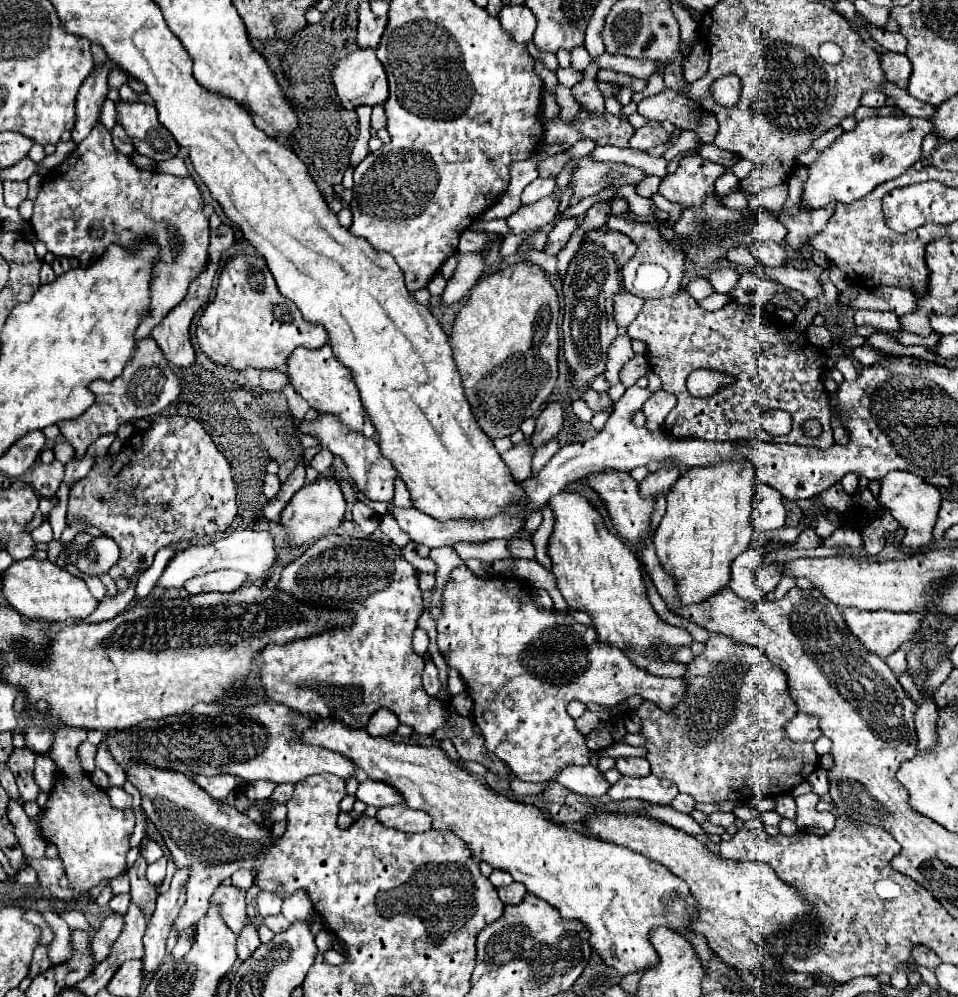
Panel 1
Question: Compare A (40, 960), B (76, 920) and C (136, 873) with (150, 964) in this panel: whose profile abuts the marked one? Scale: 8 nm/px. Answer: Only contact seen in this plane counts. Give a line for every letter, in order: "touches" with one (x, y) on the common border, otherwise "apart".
A: apart
B: apart
C: touches (154, 906)

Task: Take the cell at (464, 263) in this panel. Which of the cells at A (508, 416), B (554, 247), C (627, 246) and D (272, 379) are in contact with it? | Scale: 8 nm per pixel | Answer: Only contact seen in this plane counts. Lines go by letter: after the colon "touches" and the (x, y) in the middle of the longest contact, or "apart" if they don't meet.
A: touches (471, 289)
B: apart
C: apart
D: apart

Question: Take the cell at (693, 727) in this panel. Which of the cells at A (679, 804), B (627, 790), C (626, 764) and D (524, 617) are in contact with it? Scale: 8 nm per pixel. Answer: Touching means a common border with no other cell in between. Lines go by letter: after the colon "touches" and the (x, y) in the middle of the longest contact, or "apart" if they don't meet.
A: touches (688, 794)
B: touches (666, 779)
C: touches (649, 764)
D: touches (676, 706)

